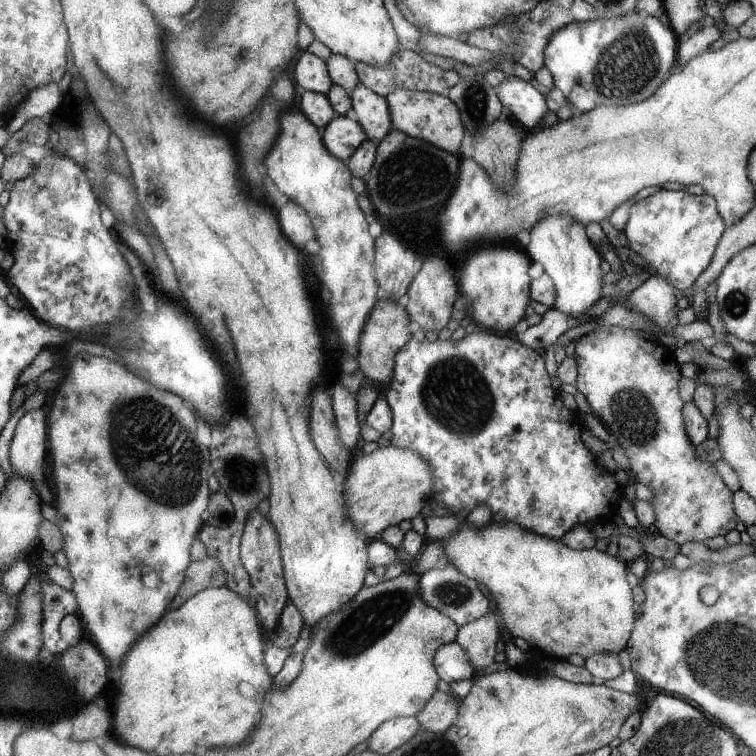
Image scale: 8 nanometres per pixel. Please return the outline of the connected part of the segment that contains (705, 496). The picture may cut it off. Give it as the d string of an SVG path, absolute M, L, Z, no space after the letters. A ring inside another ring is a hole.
M599 324L594 330L583 334L580 338L573 341L575 343L575 359L578 367L578 374L575 385L577 389L584 394L588 404L590 404L593 410L593 415L601 420L609 434L614 435L616 440L620 443L624 452L631 460L630 472L634 481L642 482L648 486L654 493L654 497L651 499L653 507L656 513L656 530L657 532L673 540L676 544L684 544L688 541L700 541L711 539L714 537L725 537L730 530L736 528L736 513L732 510L732 492L724 486L722 478L716 474L714 470L714 464L702 462L696 458L694 451L695 446L692 446L691 438L687 435L686 421L682 418L682 400L680 400L680 394L678 394L678 380L680 380L680 368L674 366L674 364L668 364L668 362L676 362L674 360L674 354L672 349L666 348L662 343L658 342L655 338L653 341L646 339L638 331L634 329L627 329L616 325L602 325Z

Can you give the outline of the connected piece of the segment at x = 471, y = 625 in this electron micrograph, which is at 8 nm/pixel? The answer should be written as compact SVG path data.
M492 600L488 614L459 626L455 641L467 652L477 673L494 663L496 644L502 638L496 612L497 606Z

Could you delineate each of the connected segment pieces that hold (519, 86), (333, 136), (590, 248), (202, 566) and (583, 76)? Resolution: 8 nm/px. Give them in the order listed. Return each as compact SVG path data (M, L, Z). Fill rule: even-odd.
M522 79L505 80L497 88L497 95L503 108L510 112L514 121L527 132L538 130L542 118L548 112L544 96Z
M351 114L336 115L321 131L324 144L340 160L350 159L355 150L368 139L362 125Z
M554 214L544 216L532 227L529 241L525 242L525 251L532 256L533 262L541 262L546 273L554 281L556 300L554 308L564 314L588 314L588 309L604 297L602 272L600 272L599 248L590 240L586 227L573 216Z
M206 556L187 568L187 576L178 594L167 606L168 610L177 609L186 600L192 598L197 592L210 587L224 587L227 583L227 574L218 559Z
M634 11L621 17L607 17L579 23L570 23L559 28L546 48L545 67L552 73L553 86L567 98L574 108L585 113L599 106L624 106L648 98L662 82L667 82L670 68L676 62L676 36L656 16Z

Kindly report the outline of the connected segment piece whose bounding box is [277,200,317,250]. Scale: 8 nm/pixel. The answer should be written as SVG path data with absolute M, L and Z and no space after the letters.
M288 200L277 210L277 214L283 231L288 234L288 240L292 240L300 250L316 240L316 228L303 206Z

